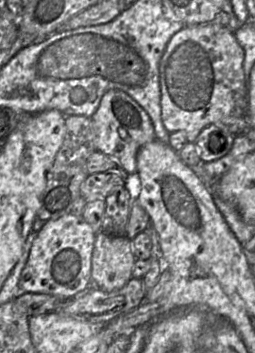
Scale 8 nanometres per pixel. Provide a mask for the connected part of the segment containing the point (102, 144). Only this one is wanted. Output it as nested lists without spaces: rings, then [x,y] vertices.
[[[112,89],[107,91],[96,112],[91,117],[95,130],[95,146],[129,173],[137,172],[137,152],[143,145],[156,139],[154,126],[147,112],[127,93]]]

